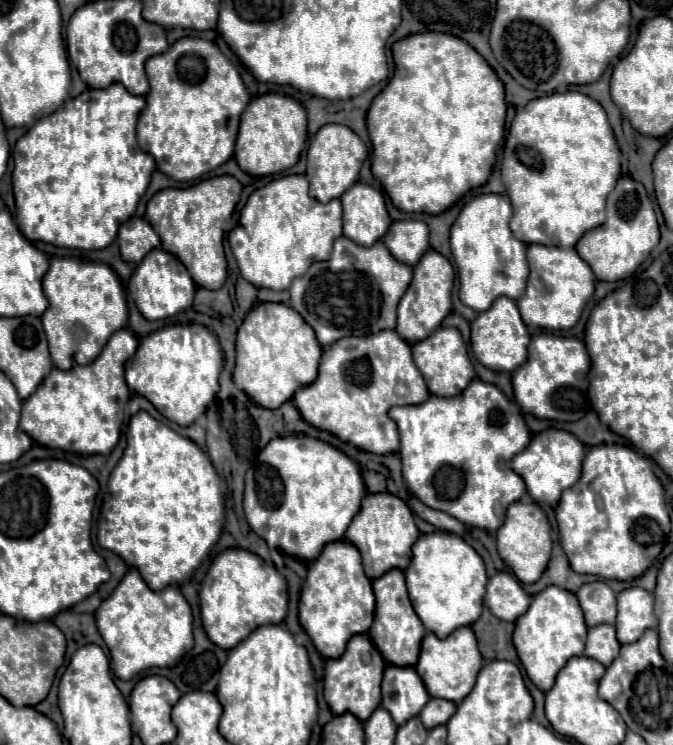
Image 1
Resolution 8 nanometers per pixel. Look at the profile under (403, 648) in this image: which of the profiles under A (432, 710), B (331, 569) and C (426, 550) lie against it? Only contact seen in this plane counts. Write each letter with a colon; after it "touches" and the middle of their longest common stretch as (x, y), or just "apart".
A: apart
B: touches (374, 606)
C: touches (411, 602)

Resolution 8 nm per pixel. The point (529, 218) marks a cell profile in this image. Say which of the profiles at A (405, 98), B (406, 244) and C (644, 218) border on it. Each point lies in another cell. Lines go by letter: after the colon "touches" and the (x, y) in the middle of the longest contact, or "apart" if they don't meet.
A: touches (503, 142)
B: apart
C: touches (605, 211)

